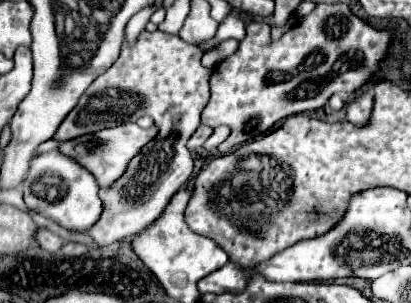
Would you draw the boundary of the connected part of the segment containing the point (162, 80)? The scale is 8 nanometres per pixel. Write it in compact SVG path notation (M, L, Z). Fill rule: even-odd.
M143 30L133 46L123 44L121 56L115 64L87 88L75 110L71 110L71 114L67 114L67 118L59 124L59 130L53 136L55 140L95 134L103 128L135 122L139 116L151 116L159 126L159 134L129 162L125 176L121 176L111 190L99 192L103 200L103 214L87 232L99 246L139 234L159 218L171 196L189 180L193 172L193 158L185 144L197 130L199 116L209 102L211 70L201 64L201 56L203 54L197 46L183 42L177 34Z

